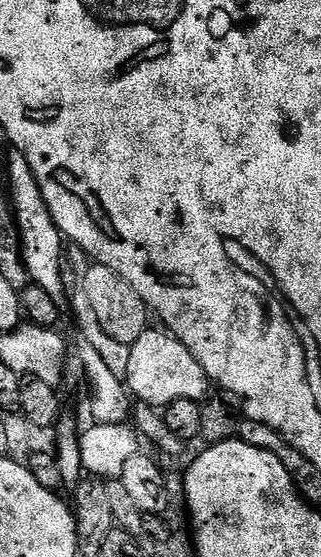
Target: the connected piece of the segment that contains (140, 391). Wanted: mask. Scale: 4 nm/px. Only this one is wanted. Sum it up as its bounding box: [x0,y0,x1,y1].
[127,328,210,408]

